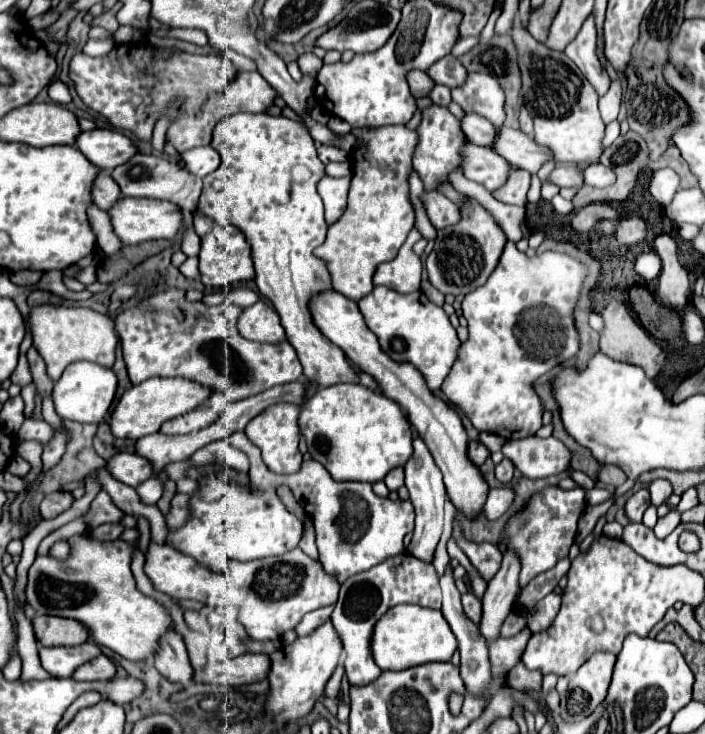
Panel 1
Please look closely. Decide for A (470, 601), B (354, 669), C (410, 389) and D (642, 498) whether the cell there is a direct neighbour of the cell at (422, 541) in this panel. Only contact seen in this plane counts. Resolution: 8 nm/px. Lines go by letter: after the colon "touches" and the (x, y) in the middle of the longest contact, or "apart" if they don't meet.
A: apart
B: touches (417, 558)
C: touches (436, 464)
D: apart

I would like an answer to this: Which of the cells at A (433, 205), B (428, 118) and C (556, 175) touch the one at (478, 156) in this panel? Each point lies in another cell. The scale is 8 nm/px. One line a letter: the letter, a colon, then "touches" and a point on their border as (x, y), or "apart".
A: apart
B: touches (460, 155)
C: apart

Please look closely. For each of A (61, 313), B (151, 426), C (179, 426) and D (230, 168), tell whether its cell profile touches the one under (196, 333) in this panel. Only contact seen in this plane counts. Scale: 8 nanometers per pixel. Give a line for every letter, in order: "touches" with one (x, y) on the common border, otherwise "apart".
A: touches (115, 328)
B: touches (175, 377)
C: touches (222, 394)
D: touches (297, 356)

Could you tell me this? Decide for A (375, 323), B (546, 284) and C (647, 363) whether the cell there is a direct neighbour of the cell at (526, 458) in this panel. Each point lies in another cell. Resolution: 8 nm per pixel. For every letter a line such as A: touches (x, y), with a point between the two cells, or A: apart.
A: apart
B: touches (520, 438)
C: apart

